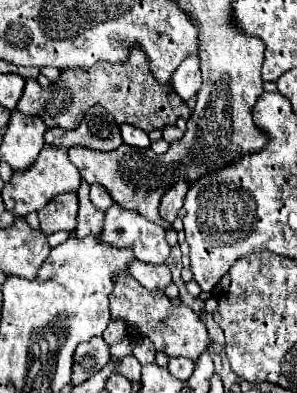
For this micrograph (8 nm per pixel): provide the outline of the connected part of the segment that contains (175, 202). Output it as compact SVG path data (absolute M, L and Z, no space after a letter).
M179 181L177 185L173 185L161 199L161 207L159 207L159 215L163 221L167 221L169 225L175 221L179 209L183 207L183 199L185 199L185 193L189 189L189 183L187 181Z

